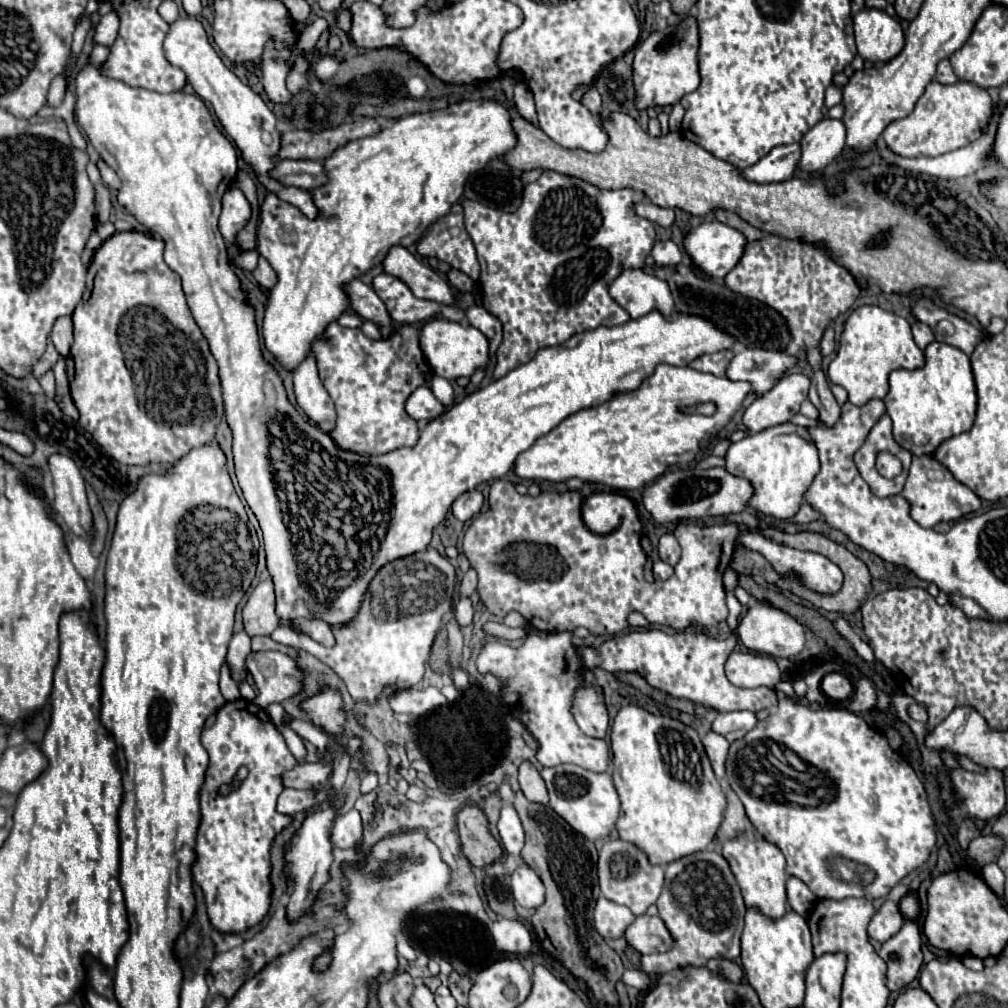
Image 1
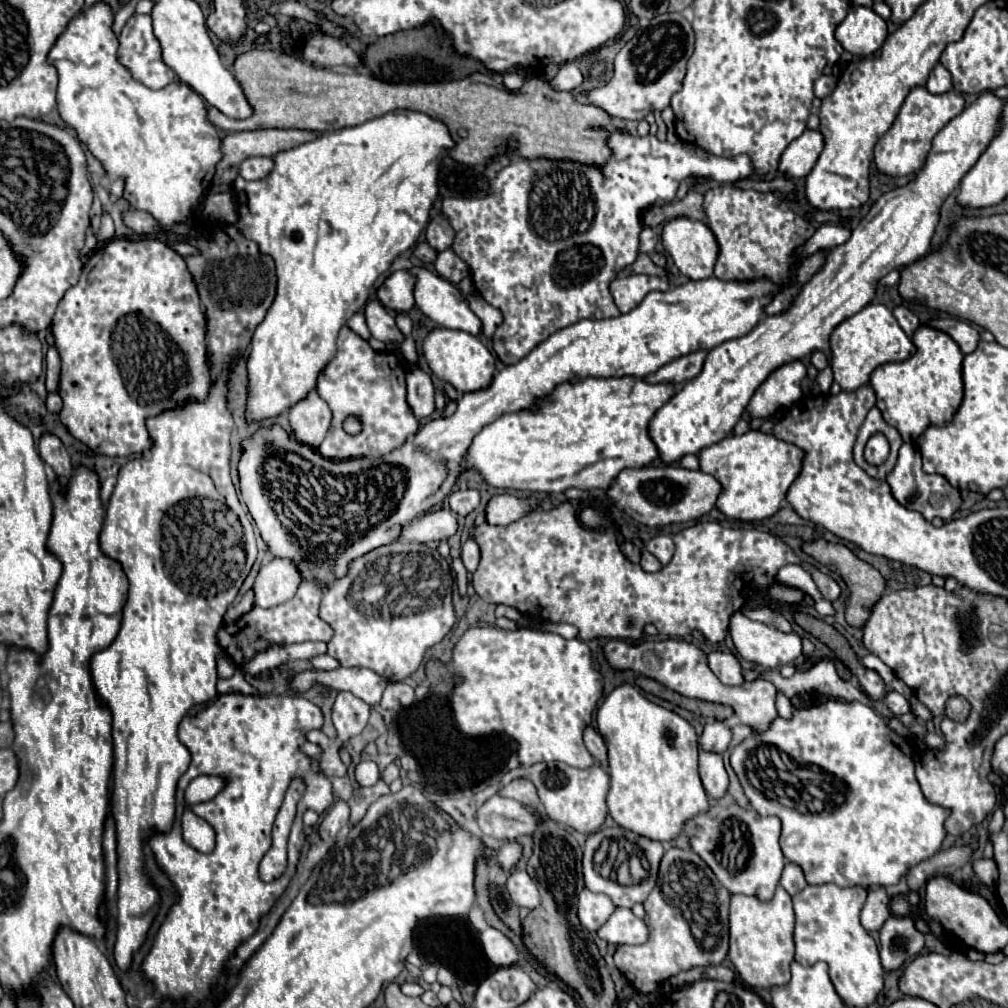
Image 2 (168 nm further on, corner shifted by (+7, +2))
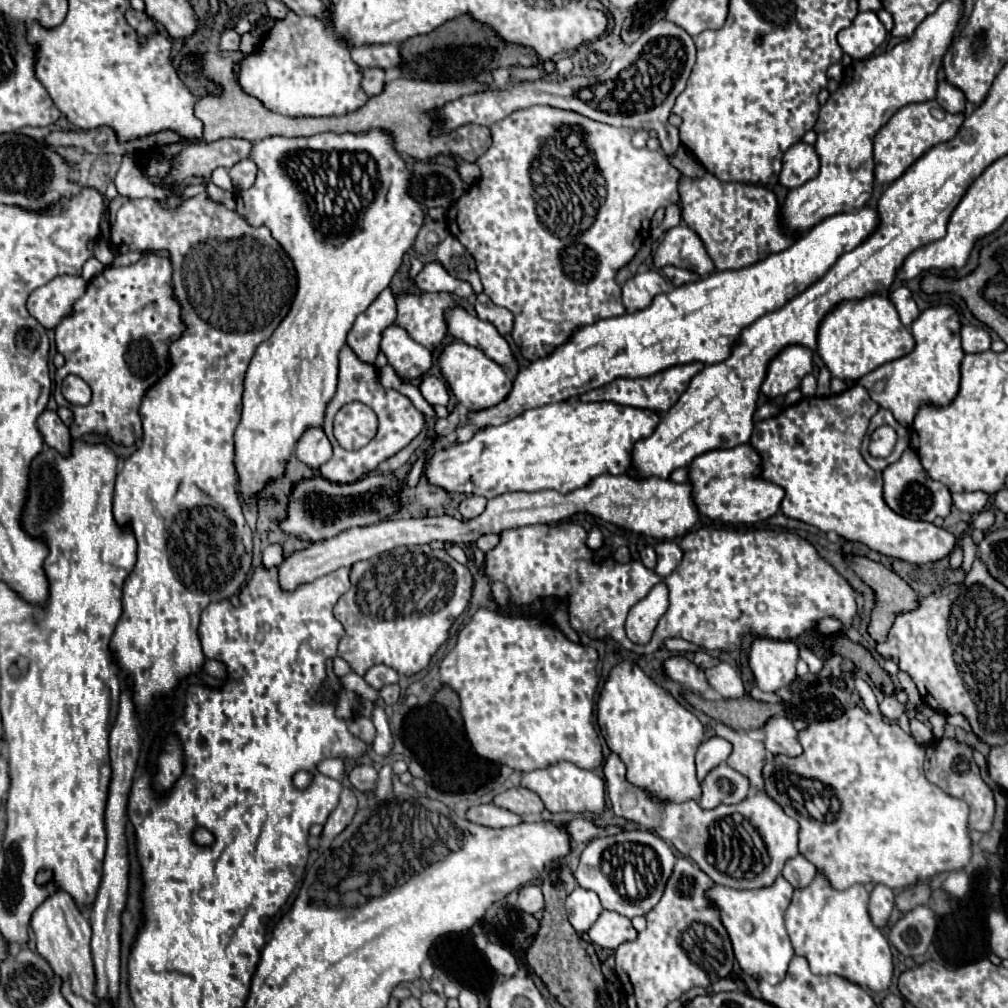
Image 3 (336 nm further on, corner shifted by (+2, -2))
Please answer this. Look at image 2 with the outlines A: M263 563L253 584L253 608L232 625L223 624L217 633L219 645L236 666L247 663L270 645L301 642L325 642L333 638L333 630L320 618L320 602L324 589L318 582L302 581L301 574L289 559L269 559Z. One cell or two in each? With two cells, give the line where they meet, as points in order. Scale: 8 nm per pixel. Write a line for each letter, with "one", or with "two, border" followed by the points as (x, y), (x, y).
A: two, border (302, 581), (293, 596), (284, 602), (268, 608), (254, 607)

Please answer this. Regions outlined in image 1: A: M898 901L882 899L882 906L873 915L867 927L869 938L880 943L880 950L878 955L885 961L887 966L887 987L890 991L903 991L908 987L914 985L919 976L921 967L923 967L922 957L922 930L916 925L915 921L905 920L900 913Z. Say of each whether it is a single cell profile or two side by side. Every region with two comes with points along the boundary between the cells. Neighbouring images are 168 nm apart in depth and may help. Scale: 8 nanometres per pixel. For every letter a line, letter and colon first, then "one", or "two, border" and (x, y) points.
A: two, border (905, 920), (894, 934), (880, 944)

